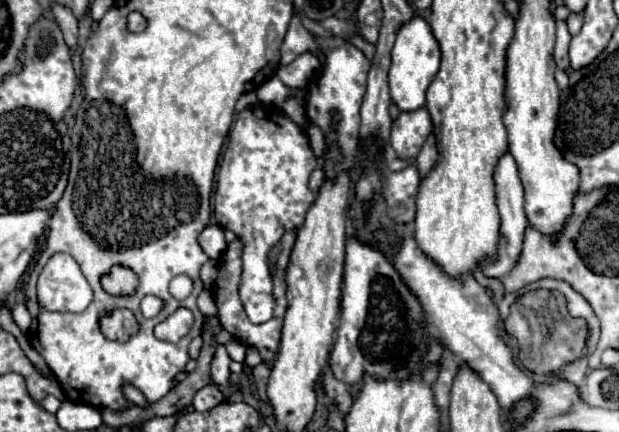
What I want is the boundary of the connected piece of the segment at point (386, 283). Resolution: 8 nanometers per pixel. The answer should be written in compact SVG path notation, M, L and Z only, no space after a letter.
M356 236L348 238L342 314L330 352L330 366L334 376L348 384L350 394L360 394L364 376L394 382L416 378L418 370L426 366L426 352L432 344L428 326L420 300L394 268L394 262L374 244L360 242Z

